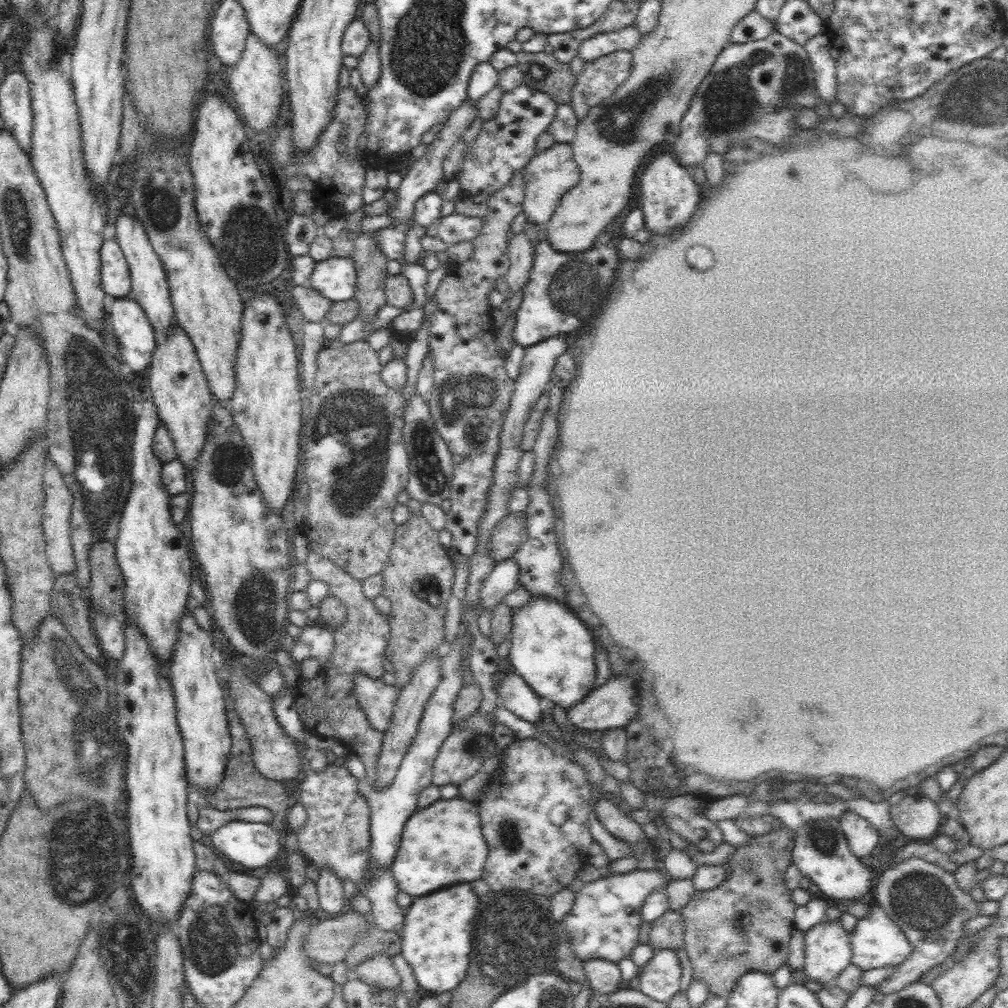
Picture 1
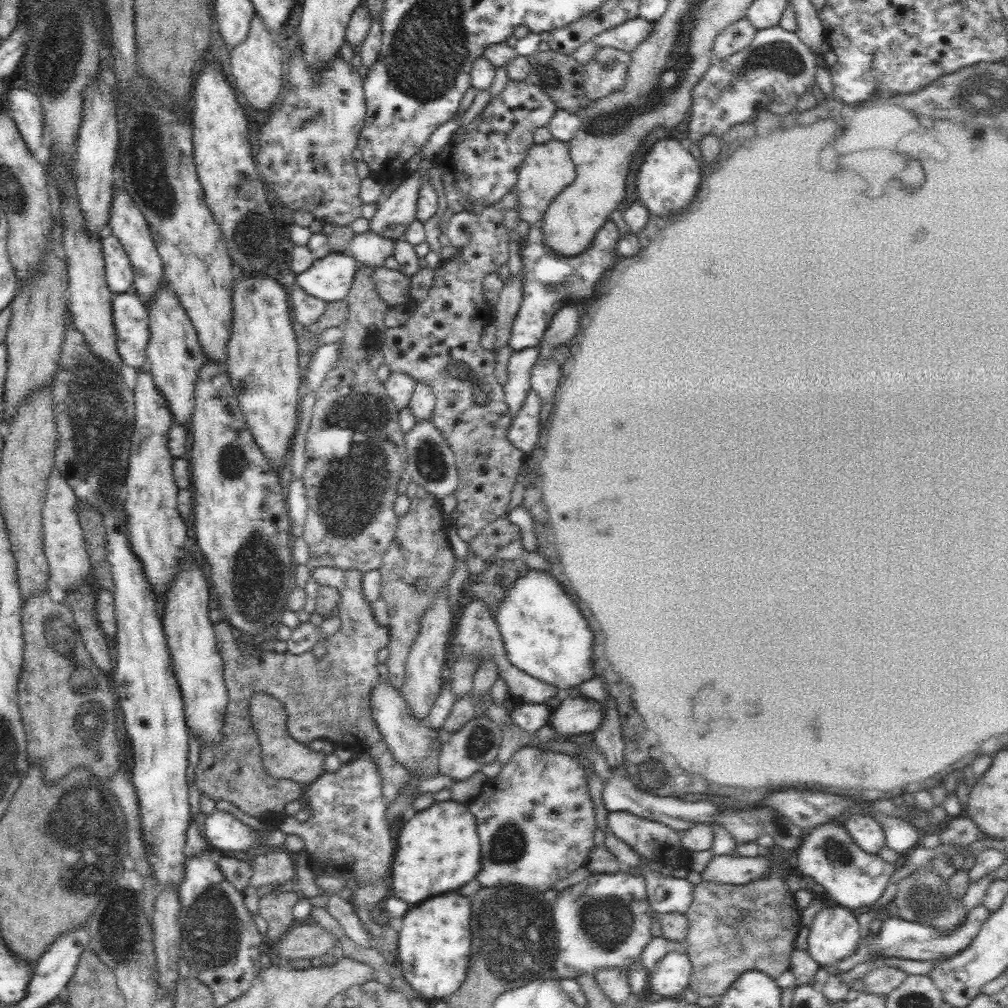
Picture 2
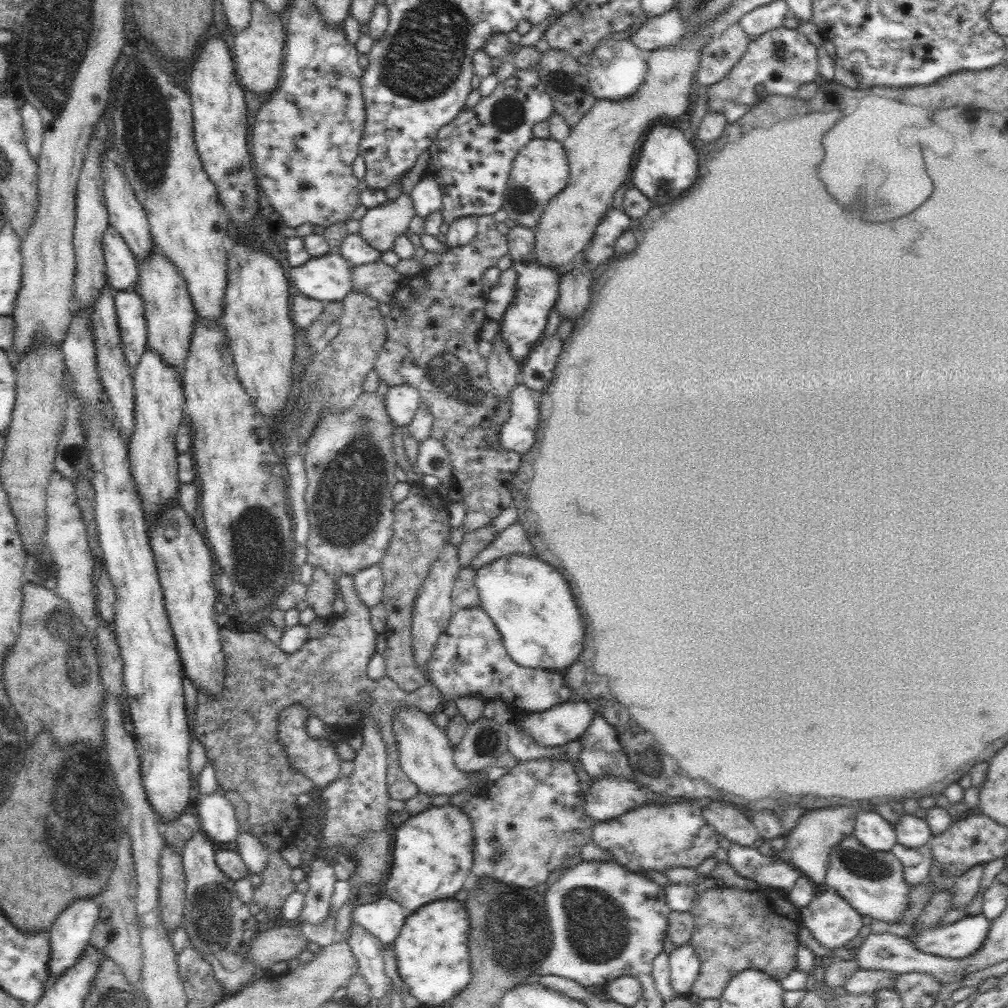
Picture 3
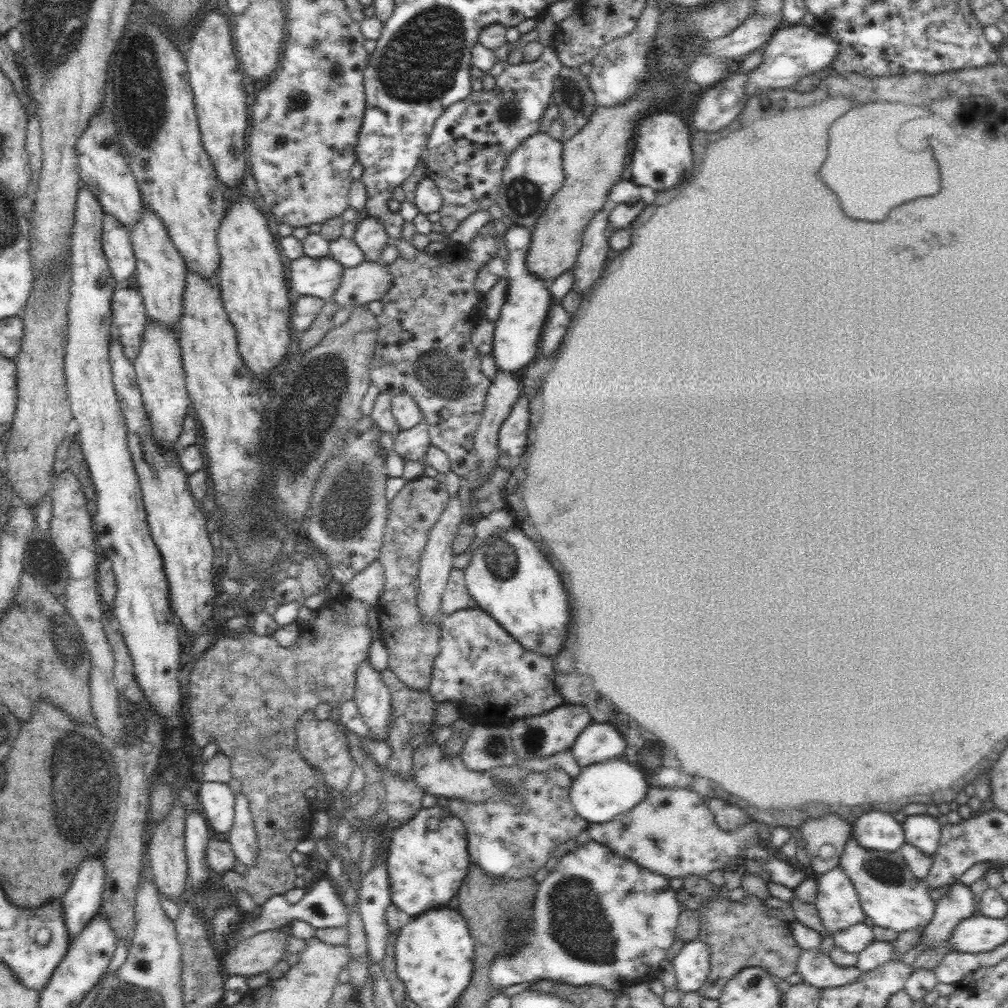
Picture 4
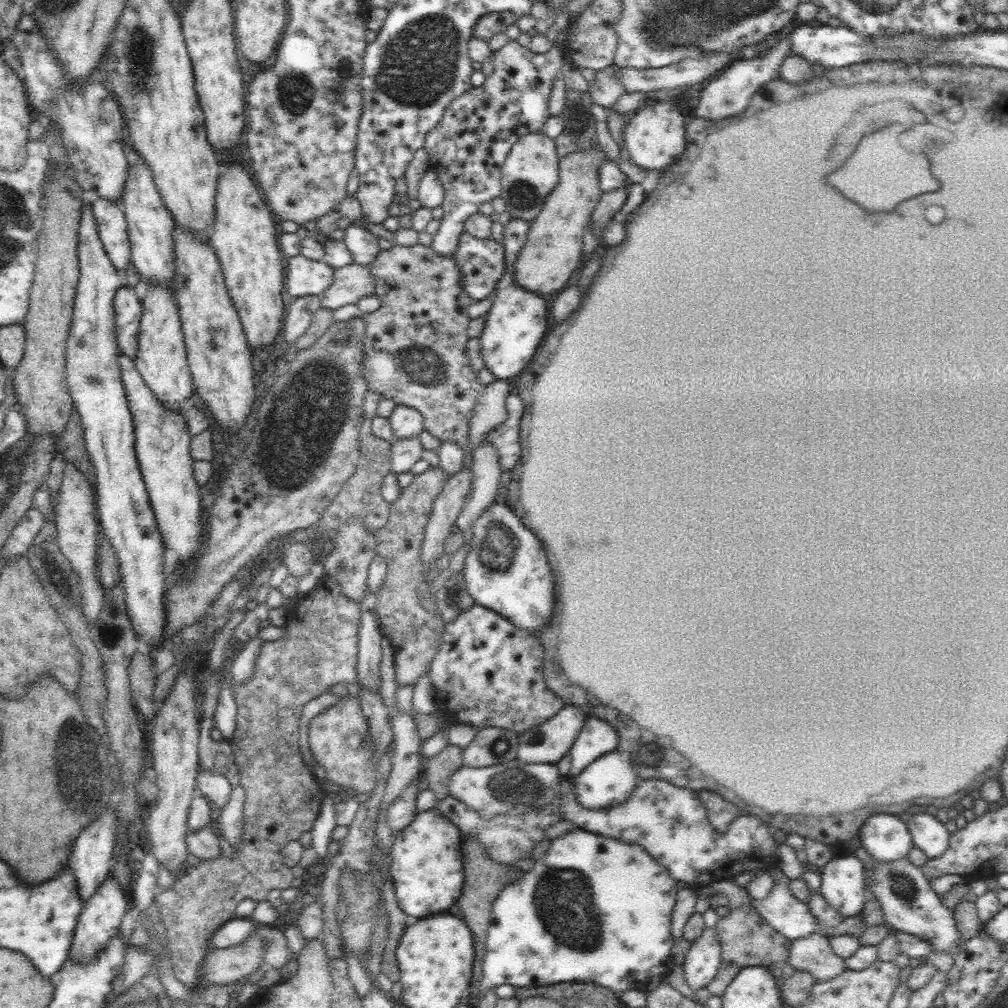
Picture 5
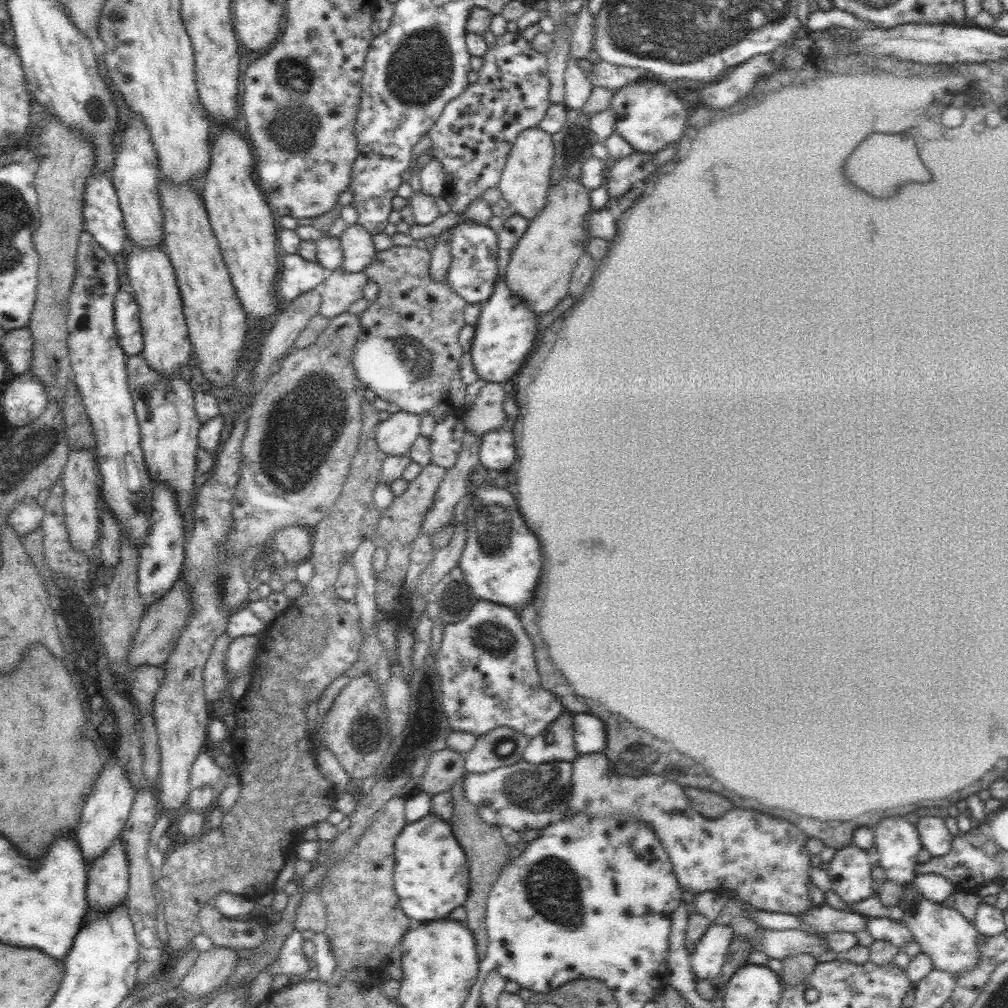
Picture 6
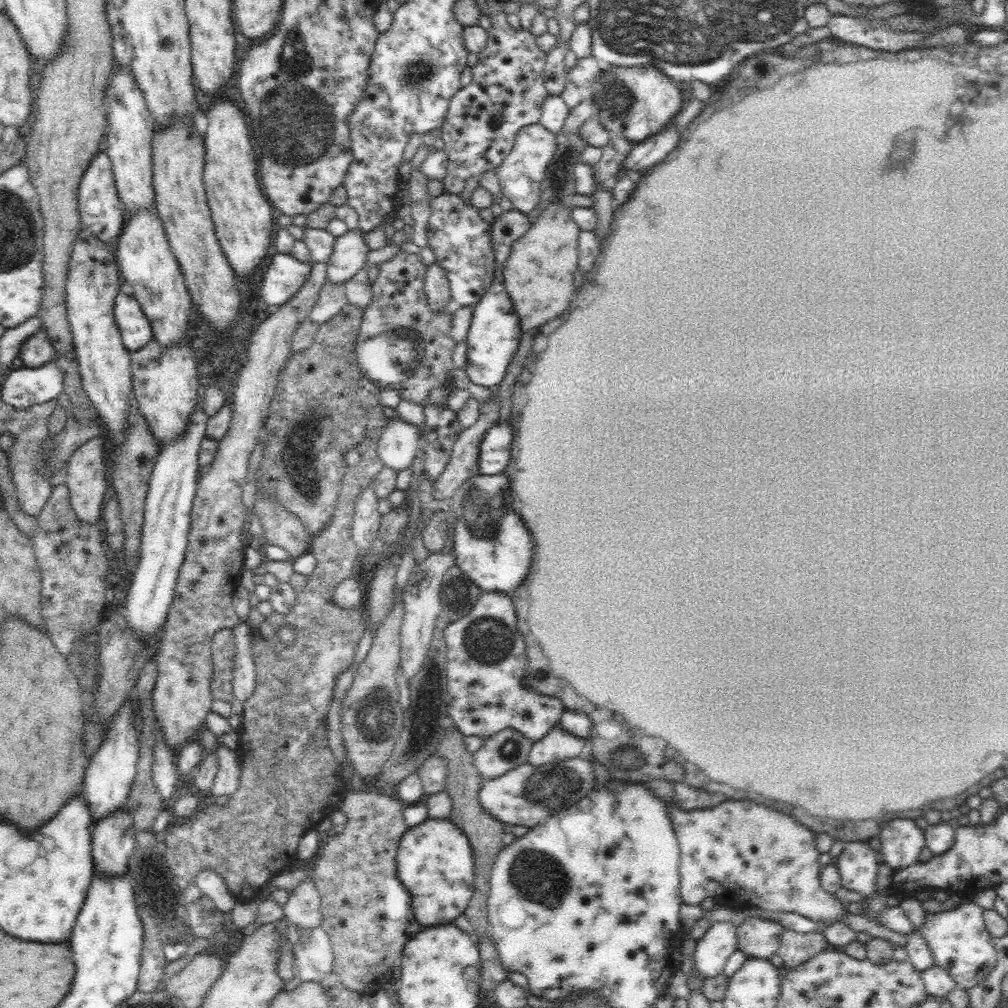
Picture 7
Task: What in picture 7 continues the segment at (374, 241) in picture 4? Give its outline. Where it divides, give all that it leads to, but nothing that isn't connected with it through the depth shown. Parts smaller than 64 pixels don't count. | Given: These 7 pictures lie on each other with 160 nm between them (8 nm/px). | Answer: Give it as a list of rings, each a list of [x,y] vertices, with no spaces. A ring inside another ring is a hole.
[[[361,229],[336,237],[332,254],[326,262],[327,280],[344,284],[364,266],[370,250]]]

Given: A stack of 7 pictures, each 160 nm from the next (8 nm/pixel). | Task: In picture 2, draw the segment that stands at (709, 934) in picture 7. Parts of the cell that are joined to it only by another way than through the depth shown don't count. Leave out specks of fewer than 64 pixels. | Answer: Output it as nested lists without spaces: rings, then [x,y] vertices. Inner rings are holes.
[[[685,951],[666,952],[651,972],[649,984],[655,994],[674,997],[689,986],[691,974],[691,960]]]

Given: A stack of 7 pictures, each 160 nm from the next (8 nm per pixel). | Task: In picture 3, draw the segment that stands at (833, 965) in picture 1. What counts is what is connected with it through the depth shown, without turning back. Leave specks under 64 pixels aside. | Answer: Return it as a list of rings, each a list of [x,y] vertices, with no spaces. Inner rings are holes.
[[[833,888],[818,893],[799,911],[803,925],[830,952],[859,936],[864,926],[862,915]]]

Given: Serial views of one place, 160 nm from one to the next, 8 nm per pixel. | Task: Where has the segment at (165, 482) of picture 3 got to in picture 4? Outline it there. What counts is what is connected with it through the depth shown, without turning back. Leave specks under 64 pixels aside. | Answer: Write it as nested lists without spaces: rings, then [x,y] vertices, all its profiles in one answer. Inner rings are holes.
[[[146,322],[140,352],[133,360],[133,367],[155,442],[163,450],[178,450],[178,437],[182,434],[191,400],[185,385],[186,374],[177,331],[162,323]]]

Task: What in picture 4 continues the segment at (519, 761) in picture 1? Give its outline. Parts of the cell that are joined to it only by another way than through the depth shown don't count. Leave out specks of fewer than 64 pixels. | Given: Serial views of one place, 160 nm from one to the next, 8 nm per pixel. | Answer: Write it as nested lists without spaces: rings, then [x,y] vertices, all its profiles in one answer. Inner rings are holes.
[[[549,769],[527,774],[521,791],[503,802],[470,804],[452,799],[448,812],[457,816],[467,828],[468,852],[471,862],[487,874],[502,876],[508,880],[520,880],[534,876],[567,840],[576,839],[587,830],[586,819],[574,811],[570,798],[570,777],[562,769]]]

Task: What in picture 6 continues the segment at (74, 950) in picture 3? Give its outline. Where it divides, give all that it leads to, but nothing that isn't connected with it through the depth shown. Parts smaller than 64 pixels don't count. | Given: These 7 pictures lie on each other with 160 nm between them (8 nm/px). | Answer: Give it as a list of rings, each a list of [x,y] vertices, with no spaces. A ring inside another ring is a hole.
[[[119,760],[106,761],[105,767],[93,784],[92,794],[86,798],[80,822],[75,828],[79,849],[88,866],[121,836],[135,800],[135,792],[123,764]]]

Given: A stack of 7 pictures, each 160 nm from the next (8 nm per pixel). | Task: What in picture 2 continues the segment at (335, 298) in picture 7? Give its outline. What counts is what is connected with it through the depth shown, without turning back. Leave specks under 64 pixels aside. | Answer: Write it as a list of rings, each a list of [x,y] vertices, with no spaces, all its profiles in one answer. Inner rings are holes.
[[[385,265],[375,267],[373,279],[379,292],[387,304],[392,307],[405,307],[412,303],[410,296],[410,278],[399,270],[386,268]]]

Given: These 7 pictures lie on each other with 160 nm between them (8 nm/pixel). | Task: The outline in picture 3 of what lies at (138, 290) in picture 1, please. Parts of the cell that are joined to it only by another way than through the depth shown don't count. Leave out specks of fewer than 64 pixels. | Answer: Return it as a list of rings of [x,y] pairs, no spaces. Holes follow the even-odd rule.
[[[108,151],[101,154],[103,158],[103,162],[101,162],[103,164],[102,192],[105,194],[104,198],[109,214],[109,224],[122,235],[129,249],[134,253],[134,256],[137,257],[137,260],[138,258],[147,258],[147,256],[154,251],[156,246],[153,242],[146,211],[142,203],[138,202],[134,189],[132,189],[130,182],[126,179],[126,175],[124,175],[124,172],[120,169],[122,165],[119,160],[116,162],[114,156],[105,155],[106,153],[108,153]]]

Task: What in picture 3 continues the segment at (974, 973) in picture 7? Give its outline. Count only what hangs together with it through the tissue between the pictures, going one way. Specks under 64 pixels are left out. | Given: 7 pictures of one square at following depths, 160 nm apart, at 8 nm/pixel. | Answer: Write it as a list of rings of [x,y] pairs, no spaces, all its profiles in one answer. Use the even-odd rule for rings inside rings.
[[[853,834],[830,849],[825,884],[862,916],[871,916],[887,923],[898,921],[908,909],[908,889],[912,889],[903,877],[903,864],[891,851],[870,850]]]

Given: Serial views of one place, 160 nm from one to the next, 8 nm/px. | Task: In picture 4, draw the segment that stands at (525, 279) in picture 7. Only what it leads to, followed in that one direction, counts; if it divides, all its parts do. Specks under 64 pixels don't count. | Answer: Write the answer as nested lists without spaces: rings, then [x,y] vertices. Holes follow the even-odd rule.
[[[662,71],[655,76],[650,76],[642,91],[626,105],[598,107],[590,122],[563,143],[565,184],[550,199],[546,210],[538,218],[526,257],[528,270],[539,279],[549,283],[573,267],[582,246],[585,228],[592,217],[605,208],[612,185],[622,178],[622,172],[631,158],[630,142],[634,142],[637,126],[646,117],[650,105],[656,103],[666,107],[676,96],[678,89],[670,82],[670,74]]]

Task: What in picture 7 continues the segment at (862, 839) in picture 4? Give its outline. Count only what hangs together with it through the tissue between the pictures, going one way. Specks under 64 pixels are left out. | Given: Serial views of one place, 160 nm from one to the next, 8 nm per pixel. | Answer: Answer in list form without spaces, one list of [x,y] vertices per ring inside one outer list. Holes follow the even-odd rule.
[[[898,818],[888,822],[880,830],[880,842],[883,861],[893,868],[894,872],[905,869],[919,861],[925,847],[924,828],[918,828],[914,820]]]

